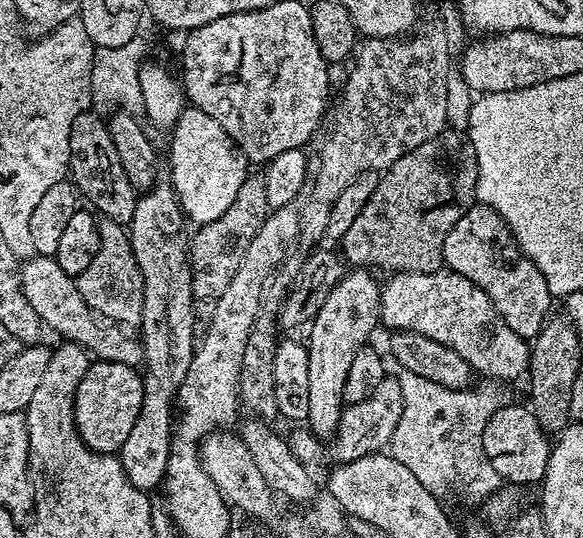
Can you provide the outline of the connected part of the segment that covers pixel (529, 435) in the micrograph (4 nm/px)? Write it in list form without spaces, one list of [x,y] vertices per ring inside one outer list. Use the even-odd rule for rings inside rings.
[[[503,405],[500,410],[494,412],[494,416],[490,418],[482,434],[482,445],[486,450],[486,456],[490,458],[500,479],[508,484],[516,484],[512,482],[543,483],[548,458],[552,454],[552,446],[547,441],[549,439],[527,405]]]

